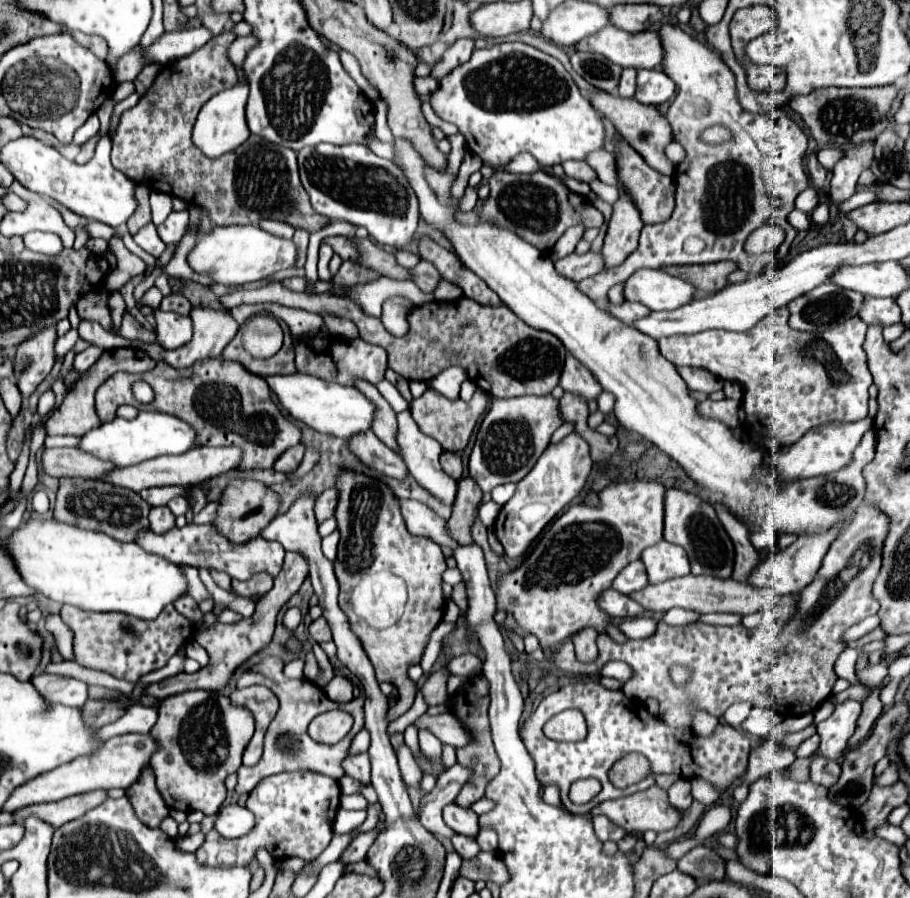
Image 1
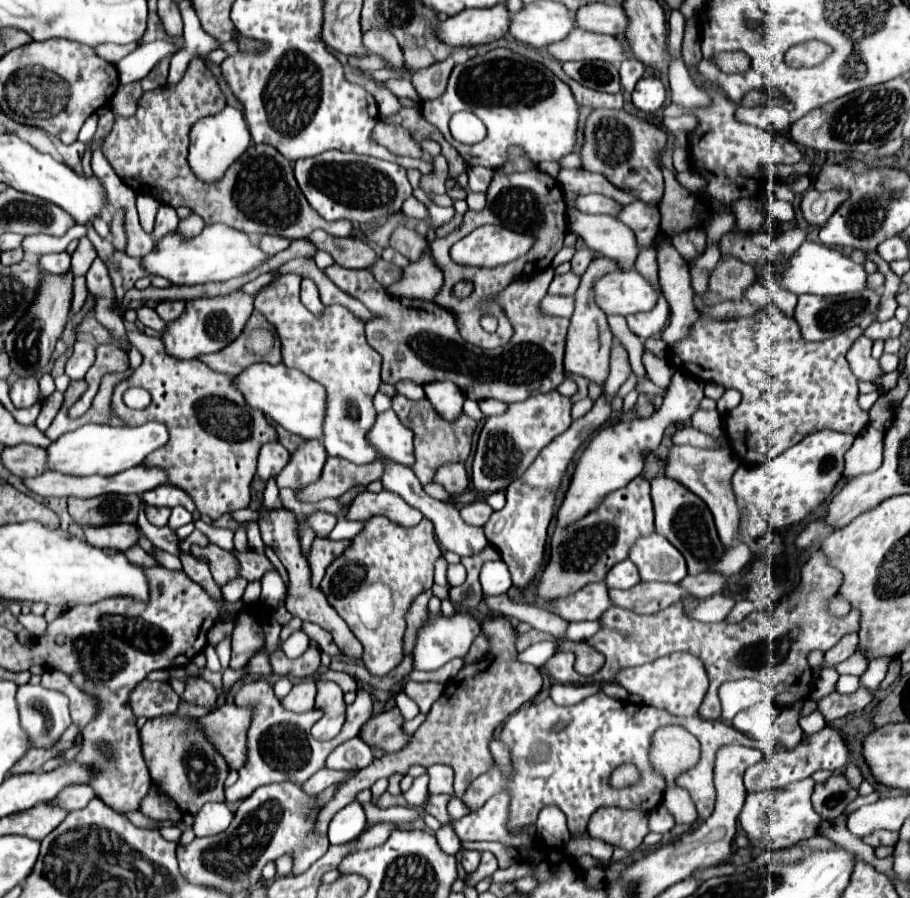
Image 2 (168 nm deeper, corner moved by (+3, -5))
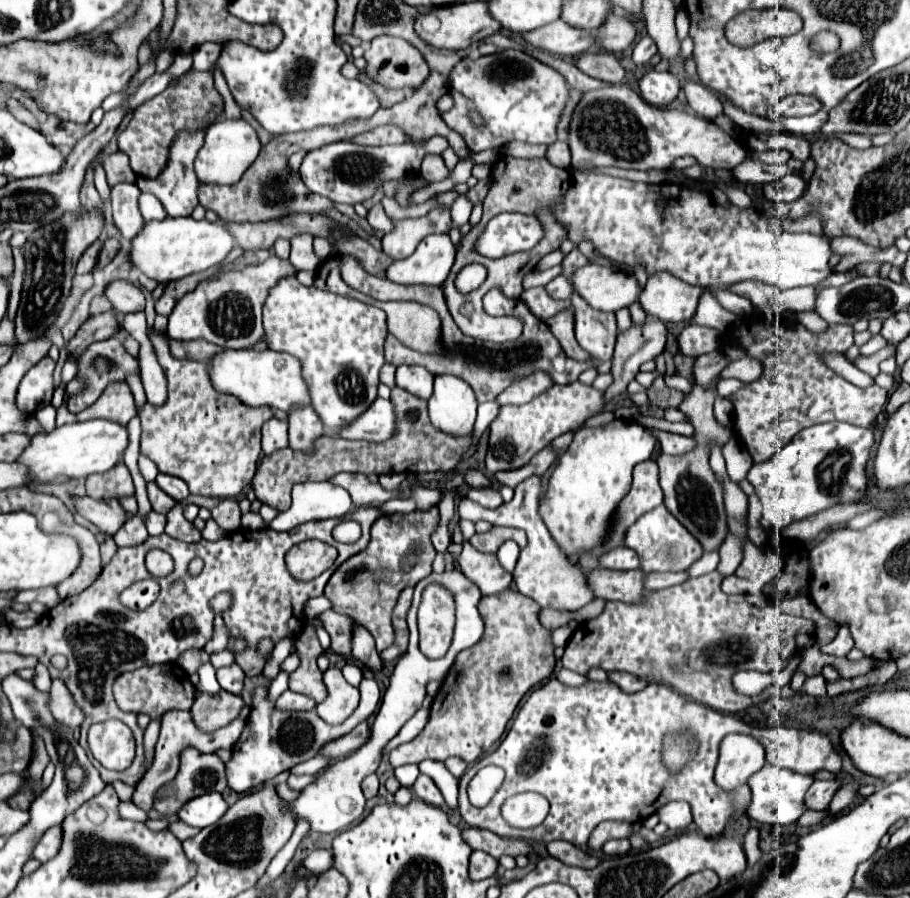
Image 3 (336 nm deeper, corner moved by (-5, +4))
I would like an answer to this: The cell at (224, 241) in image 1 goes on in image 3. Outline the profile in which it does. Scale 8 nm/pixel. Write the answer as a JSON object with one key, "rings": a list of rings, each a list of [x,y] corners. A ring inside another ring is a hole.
{"rings":[[[166,218],[166,220],[150,220],[146,226],[134,236],[128,252],[128,260],[136,266],[142,274],[156,282],[170,282],[180,280],[190,274],[208,270],[210,266],[222,262],[228,252],[236,246],[232,234],[224,228],[222,222],[208,222],[186,218]]]}

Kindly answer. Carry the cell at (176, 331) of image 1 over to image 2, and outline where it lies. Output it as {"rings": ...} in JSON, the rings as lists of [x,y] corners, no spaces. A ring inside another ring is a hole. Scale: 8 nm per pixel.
{"rings":[[[140,307],[138,309],[138,321],[144,325],[144,327],[150,327],[154,331],[158,331],[160,335],[166,331],[166,321],[156,313],[156,309],[152,307]]]}

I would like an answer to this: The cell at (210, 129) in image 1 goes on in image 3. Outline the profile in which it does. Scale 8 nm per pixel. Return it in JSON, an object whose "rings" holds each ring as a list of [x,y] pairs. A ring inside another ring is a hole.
{"rings":[[[222,118],[208,128],[204,146],[196,156],[194,168],[196,168],[198,182],[200,184],[236,184],[246,172],[246,168],[256,160],[258,152],[260,152],[258,136],[244,118],[240,120]]]}

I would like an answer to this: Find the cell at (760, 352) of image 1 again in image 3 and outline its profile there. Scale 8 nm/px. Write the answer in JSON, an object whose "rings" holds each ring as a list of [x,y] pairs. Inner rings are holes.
{"rings":[[[746,322],[738,326],[734,332],[734,342],[748,352],[750,358],[756,358],[764,364],[764,372],[758,380],[744,384],[738,392],[728,396],[728,400],[734,404],[734,430],[740,434],[740,438],[746,444],[746,450],[750,452],[754,462],[764,462],[772,458],[782,446],[786,446],[800,430],[820,424],[820,422],[830,422],[830,420],[842,420],[850,422],[854,426],[862,428],[874,428],[876,426],[876,416],[882,412],[888,392],[880,386],[870,386],[870,388],[858,388],[832,372],[824,362],[820,360],[820,352],[846,352],[854,344],[854,330],[852,326],[830,326],[824,334],[812,334],[808,332],[802,324],[792,324],[792,326],[772,326],[768,322]]]}

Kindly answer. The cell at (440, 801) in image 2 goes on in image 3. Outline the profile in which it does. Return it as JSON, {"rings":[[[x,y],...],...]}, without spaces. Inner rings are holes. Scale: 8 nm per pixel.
{"rings":[[[420,774],[420,776],[416,778],[416,782],[412,784],[412,792],[414,792],[420,800],[424,800],[424,802],[428,802],[428,804],[432,804],[432,806],[438,806],[438,808],[444,806],[444,798],[442,798],[438,786],[436,786],[428,776],[424,776],[424,774]]]}

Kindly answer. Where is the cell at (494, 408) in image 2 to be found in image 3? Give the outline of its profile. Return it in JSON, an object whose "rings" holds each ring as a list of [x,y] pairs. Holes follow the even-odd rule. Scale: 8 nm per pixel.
{"rings":[[[532,372],[530,376],[512,382],[496,400],[500,404],[526,404],[532,398],[536,398],[538,394],[542,394],[544,390],[552,388],[552,386],[554,386],[554,382],[552,382],[550,374]]]}

